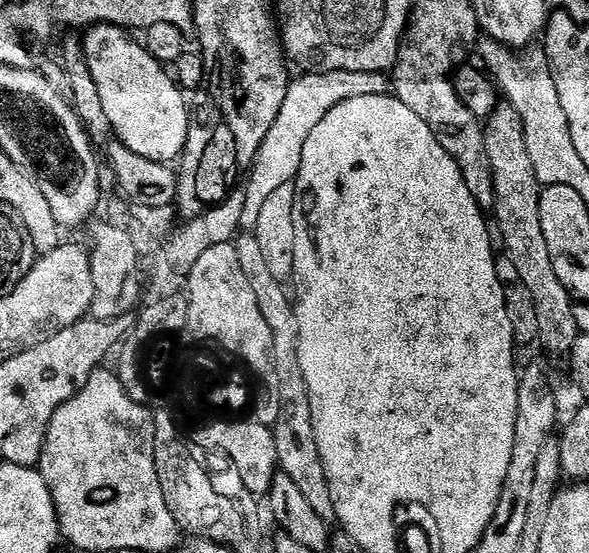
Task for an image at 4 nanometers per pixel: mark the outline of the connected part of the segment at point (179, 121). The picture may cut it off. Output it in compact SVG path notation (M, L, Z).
M102 24L94 26L84 35L84 48L90 72L98 85L103 109L113 125L116 139L131 152L143 156L147 160L155 160L166 164L173 164L185 153L185 145L189 139L189 106L185 103L186 91L175 81L174 75L169 74L164 65L157 61L155 55L150 54L136 37L130 36L122 27Z

